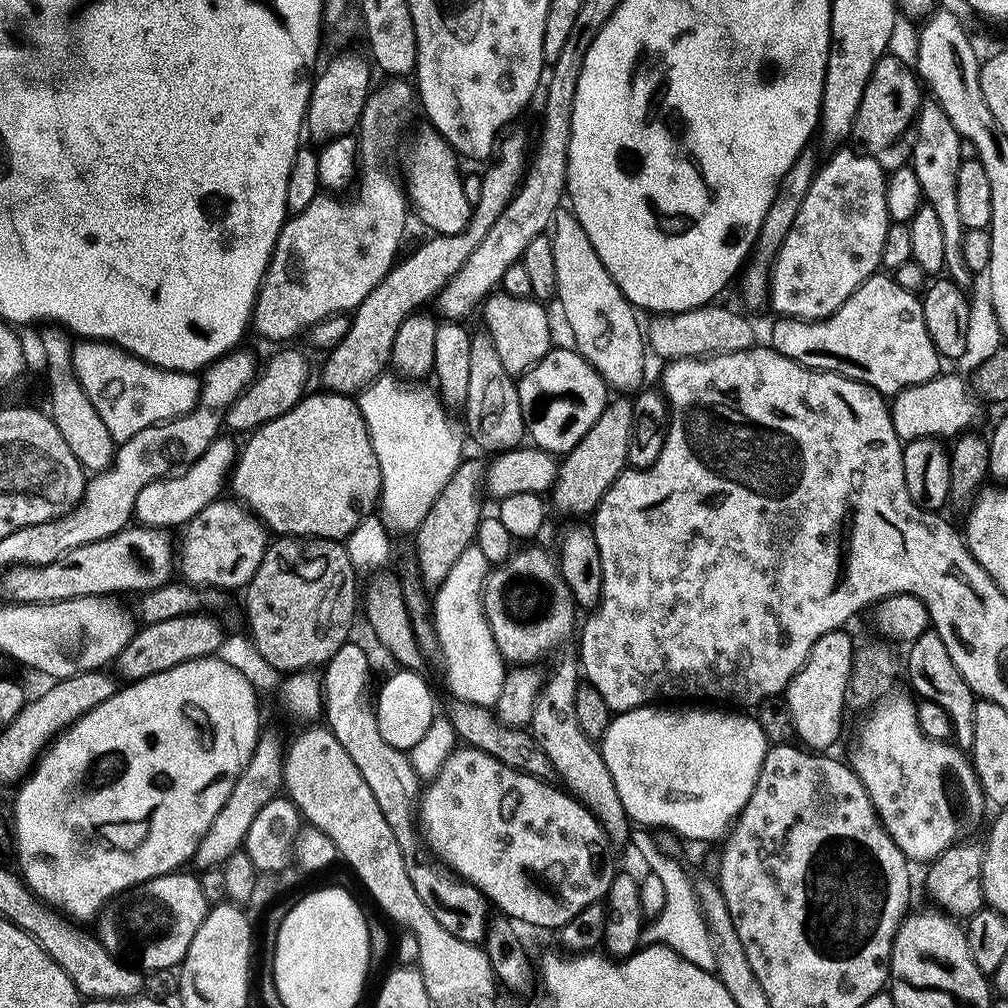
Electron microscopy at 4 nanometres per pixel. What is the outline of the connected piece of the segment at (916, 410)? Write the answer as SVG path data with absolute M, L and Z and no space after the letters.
M937 374L933 380L903 388L896 396L891 397L890 411L894 430L901 441L907 442L928 437L956 438L967 433L972 423L980 416L980 404L969 381L960 376L944 376Z

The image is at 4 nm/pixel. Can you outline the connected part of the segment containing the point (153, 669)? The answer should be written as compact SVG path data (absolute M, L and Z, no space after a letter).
M215 615L179 616L166 618L166 622L144 624L134 632L131 642L115 659L115 671L121 677L124 675L125 681L131 682L146 678L150 674L158 674L162 670L170 670L182 662L190 662L203 656L219 653L220 643L224 640L224 632L220 629L219 622L212 616Z

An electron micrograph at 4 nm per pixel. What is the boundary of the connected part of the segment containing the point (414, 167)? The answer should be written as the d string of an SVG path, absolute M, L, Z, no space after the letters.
M423 127L417 130L408 148L408 157L404 160L402 180L406 185L410 208L415 219L417 216L426 227L433 228L431 231L435 235L458 234L470 222L473 210L464 201L462 171L456 165L458 153L435 128Z

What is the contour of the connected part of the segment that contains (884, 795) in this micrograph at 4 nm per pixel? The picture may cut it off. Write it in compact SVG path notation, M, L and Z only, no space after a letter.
M889 694L871 705L872 713L865 718L856 738L856 749L852 752L850 767L862 786L866 786L870 802L876 807L884 829L888 831L890 838L894 838L902 854L912 862L931 862L947 848L971 837L968 835L984 820L986 801L976 772L972 769L971 759L955 743L935 740L924 734L919 728L917 701L911 695L908 696Z

